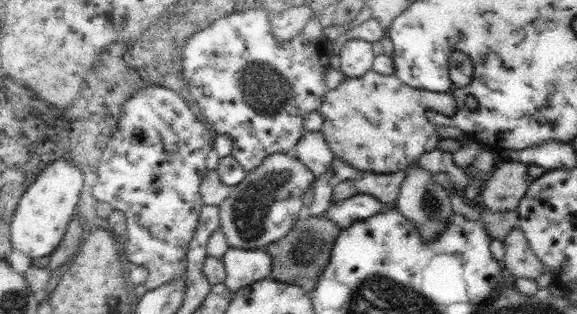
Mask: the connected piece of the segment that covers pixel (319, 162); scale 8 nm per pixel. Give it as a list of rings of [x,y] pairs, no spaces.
[[[307,131],[297,143],[296,157],[304,163],[318,179],[327,174],[333,163],[334,153],[321,131]]]

